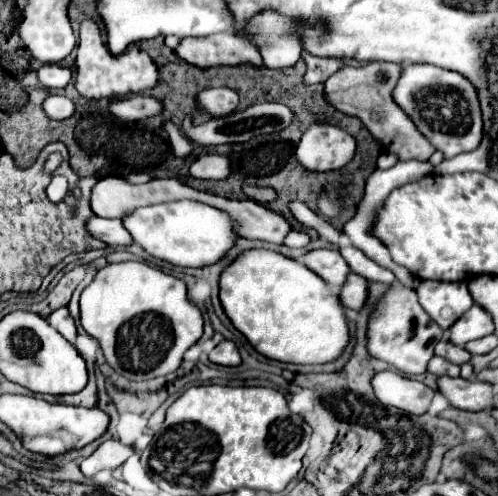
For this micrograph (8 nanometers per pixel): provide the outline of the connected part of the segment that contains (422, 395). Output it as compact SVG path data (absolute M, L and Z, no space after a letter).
M382 371L374 375L372 387L382 407L390 405L412 415L424 415L434 397L434 389L396 371Z

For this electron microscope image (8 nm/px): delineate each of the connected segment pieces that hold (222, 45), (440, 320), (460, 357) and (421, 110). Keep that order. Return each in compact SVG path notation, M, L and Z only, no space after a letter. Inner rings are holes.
M220 33L200 39L182 39L176 49L176 55L200 69L242 63L254 63L256 67L262 67L256 45L240 33Z
M422 281L416 287L416 293L422 309L444 331L450 329L474 305L468 281Z
M442 339L442 341L436 345L436 355L444 357L444 359L456 363L456 365L462 365L462 363L470 361L470 353L468 353L464 347L450 343L448 339Z
M406 63L404 73L394 89L396 103L406 109L416 127L432 141L436 149L450 159L458 153L472 151L482 141L482 109L476 87L460 73L426 63Z

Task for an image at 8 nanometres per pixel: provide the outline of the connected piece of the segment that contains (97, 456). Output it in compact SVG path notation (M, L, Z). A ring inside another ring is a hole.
M108 439L90 457L80 461L80 471L84 473L84 477L92 479L102 469L120 467L132 453L134 453L132 447L124 447L118 439Z

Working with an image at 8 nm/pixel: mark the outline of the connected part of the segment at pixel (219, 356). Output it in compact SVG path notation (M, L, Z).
M224 339L222 343L218 343L212 351L210 351L210 361L218 363L218 365L240 365L240 353L238 347L234 345L234 341Z

